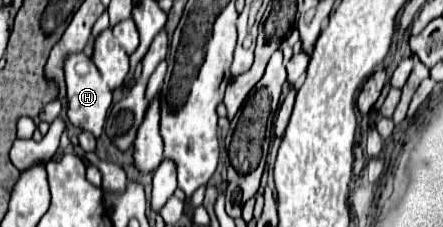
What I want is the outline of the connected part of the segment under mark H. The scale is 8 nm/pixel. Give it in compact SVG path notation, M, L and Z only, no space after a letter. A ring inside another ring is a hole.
M83 52L69 56L65 60L65 82L67 82L67 118L69 122L99 138L103 132L107 110L113 100L113 94L107 82L101 78L97 66Z

